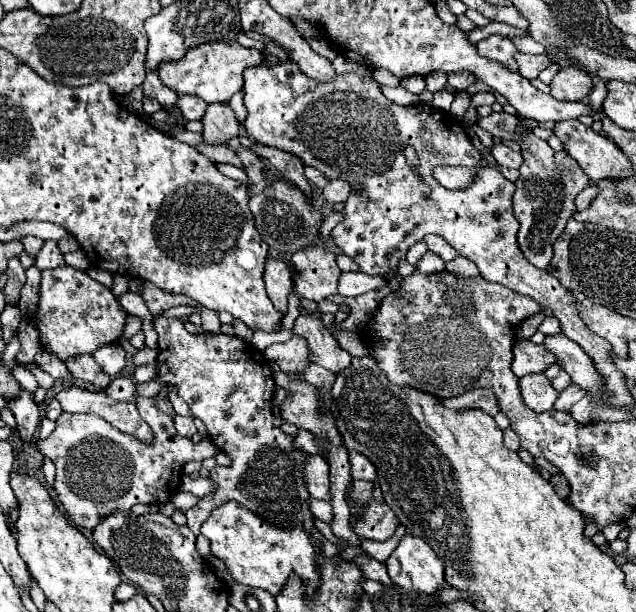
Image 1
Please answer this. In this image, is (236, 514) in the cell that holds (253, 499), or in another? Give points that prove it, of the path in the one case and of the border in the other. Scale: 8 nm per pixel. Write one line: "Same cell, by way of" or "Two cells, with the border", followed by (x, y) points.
Two cells, with the border (201, 532), (202, 525), (208, 520), (210, 513), (228, 501), (237, 501), (262, 519), (268, 521), (268, 523), (282, 527)

